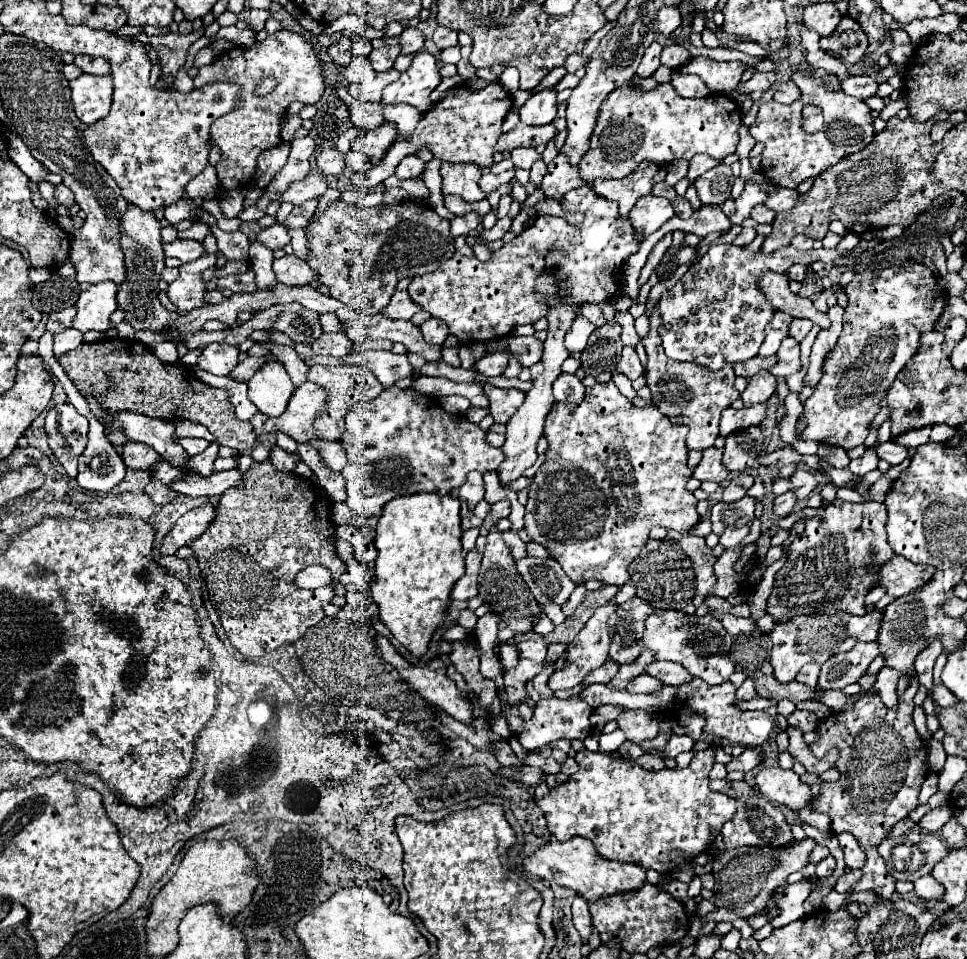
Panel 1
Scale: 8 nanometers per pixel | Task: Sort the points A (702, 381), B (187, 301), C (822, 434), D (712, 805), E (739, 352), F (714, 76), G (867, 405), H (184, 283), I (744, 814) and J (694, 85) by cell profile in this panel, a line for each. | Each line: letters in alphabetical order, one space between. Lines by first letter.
A
B H
C G
D
E
F
I
J

